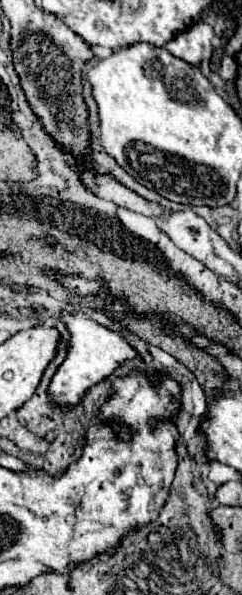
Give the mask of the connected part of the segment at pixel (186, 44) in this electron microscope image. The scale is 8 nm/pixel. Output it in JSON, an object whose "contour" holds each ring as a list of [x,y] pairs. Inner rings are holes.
{"contour":[[[199,21],[195,25],[191,25],[187,31],[179,33],[175,39],[171,39],[165,49],[183,59],[185,63],[191,63],[191,65],[201,65],[203,61],[209,61],[213,57],[213,45],[211,45],[211,39],[215,37],[213,33],[213,27]]]}

